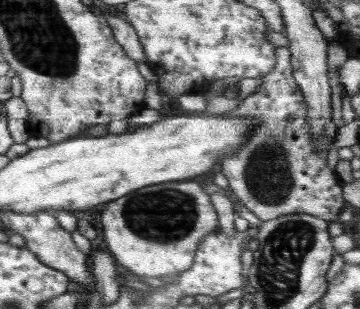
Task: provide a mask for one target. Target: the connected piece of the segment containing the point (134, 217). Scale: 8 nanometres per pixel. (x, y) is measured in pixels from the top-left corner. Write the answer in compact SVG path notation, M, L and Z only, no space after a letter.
M197 182L149 185L127 197L107 202L101 213L104 241L121 265L139 276L161 277L185 272L195 263L199 242L219 229L217 212Z

